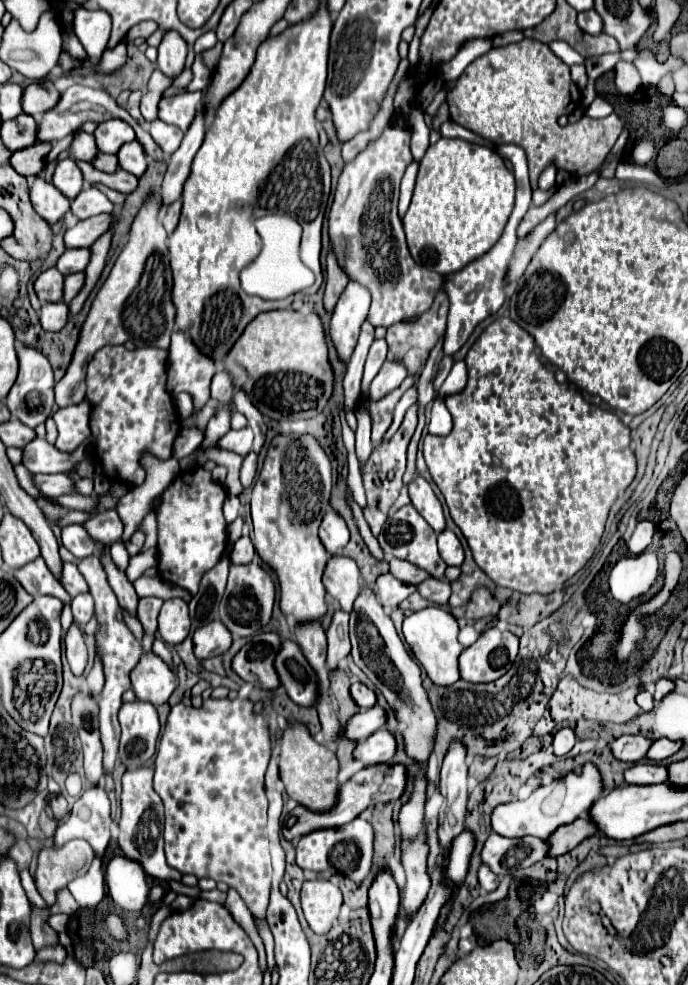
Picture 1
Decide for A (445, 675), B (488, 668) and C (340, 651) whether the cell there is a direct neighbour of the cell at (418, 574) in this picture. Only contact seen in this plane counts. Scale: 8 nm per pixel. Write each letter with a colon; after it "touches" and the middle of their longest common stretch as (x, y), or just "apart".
A: apart
B: apart
C: apart

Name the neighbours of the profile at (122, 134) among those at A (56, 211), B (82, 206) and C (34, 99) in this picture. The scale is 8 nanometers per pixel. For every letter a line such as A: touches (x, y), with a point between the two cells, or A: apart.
A: apart
B: apart
C: apart

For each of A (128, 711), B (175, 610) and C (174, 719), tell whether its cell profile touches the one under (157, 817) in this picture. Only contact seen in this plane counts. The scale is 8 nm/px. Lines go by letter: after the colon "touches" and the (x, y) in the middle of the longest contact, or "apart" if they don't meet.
A: touches (137, 768)
B: apart
C: touches (163, 823)

